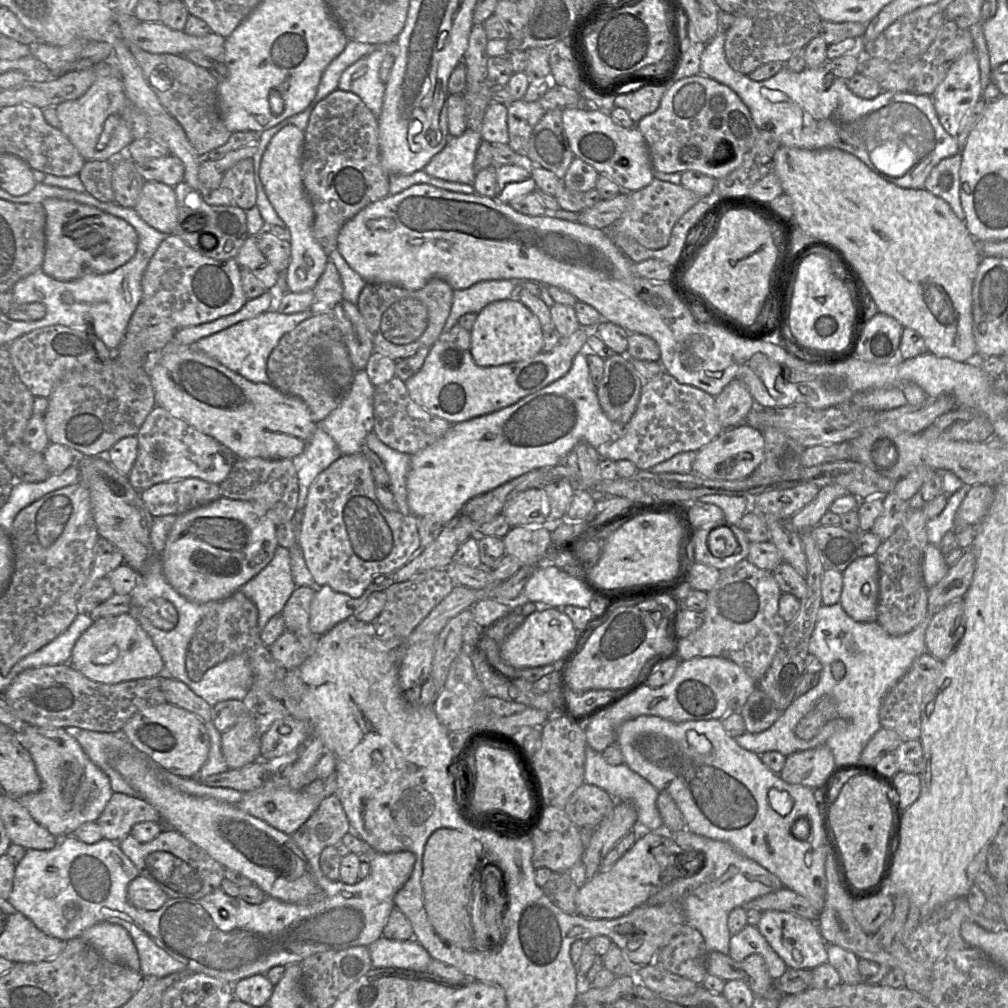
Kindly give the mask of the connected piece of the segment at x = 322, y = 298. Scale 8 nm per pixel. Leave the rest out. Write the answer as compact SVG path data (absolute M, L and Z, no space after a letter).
M328 260L322 275L312 290L314 298L310 309L314 315L332 314L334 307L343 300L342 280L331 260Z

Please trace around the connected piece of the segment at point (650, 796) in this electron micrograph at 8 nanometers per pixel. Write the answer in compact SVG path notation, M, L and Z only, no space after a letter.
M587 745L584 778L585 783L603 789L616 801L630 802L636 809L639 829L644 831L662 831L662 829L665 829L656 806L659 792L650 782L632 771L625 763L617 766L610 765L602 753L593 750Z

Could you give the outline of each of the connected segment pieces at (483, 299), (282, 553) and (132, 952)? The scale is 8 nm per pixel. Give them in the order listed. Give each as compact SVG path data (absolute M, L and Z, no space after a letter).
M517 278L484 280L469 288L454 290L451 311L445 322L443 331L448 332L465 313L479 313L491 302L516 297L516 292L525 281L529 280Z
M278 545L271 561L239 590L256 605L258 627L262 630L273 616L282 612L295 588L296 584L291 573L289 549Z
M97 923L83 931L80 937L102 957L140 971L138 951L128 931L120 925Z

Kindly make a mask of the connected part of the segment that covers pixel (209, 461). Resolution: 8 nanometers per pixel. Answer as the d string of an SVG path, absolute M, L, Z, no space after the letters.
M157 405L145 419L136 437L137 457L128 479L138 491L146 490L158 483L185 478L199 478L221 484L229 475L237 458L214 438L201 433Z

